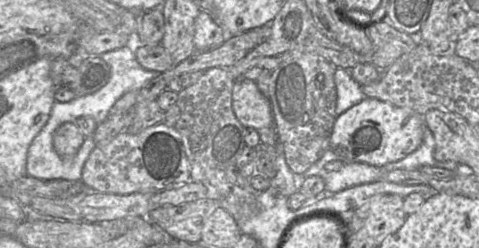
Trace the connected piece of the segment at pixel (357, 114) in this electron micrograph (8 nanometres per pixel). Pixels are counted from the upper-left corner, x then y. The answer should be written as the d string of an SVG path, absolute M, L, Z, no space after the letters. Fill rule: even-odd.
M366 98L337 116L330 138L330 149L345 162L383 166L414 152L423 142L426 126L423 114Z

